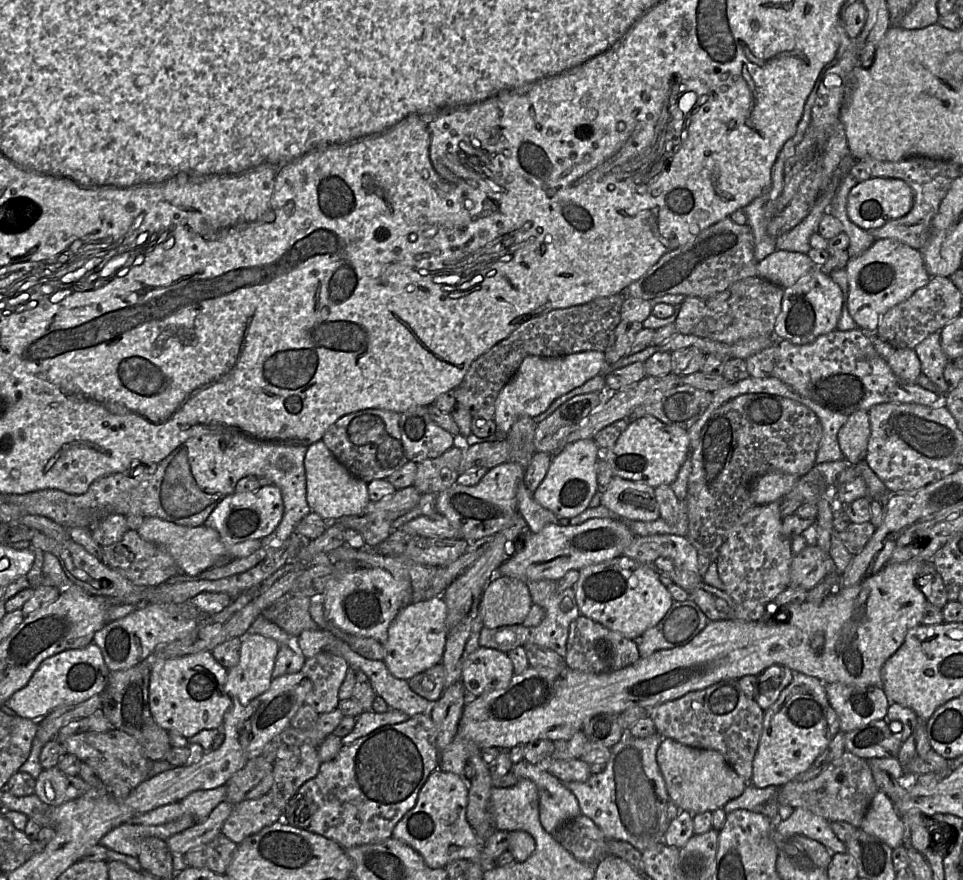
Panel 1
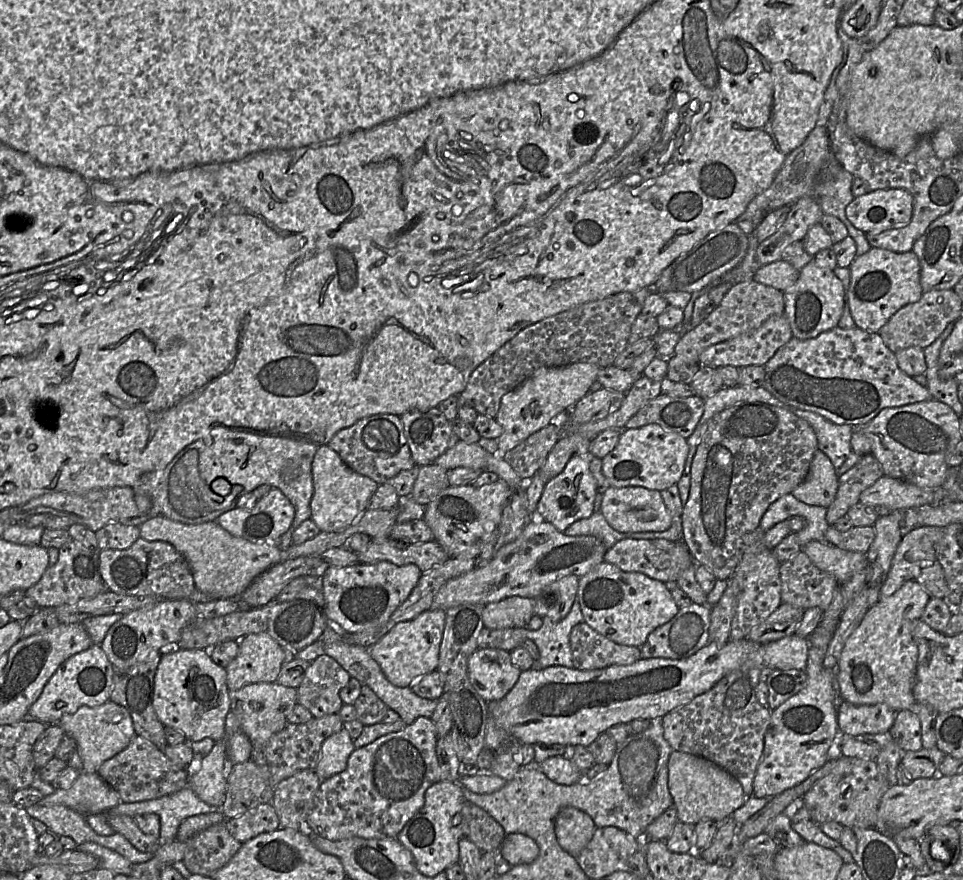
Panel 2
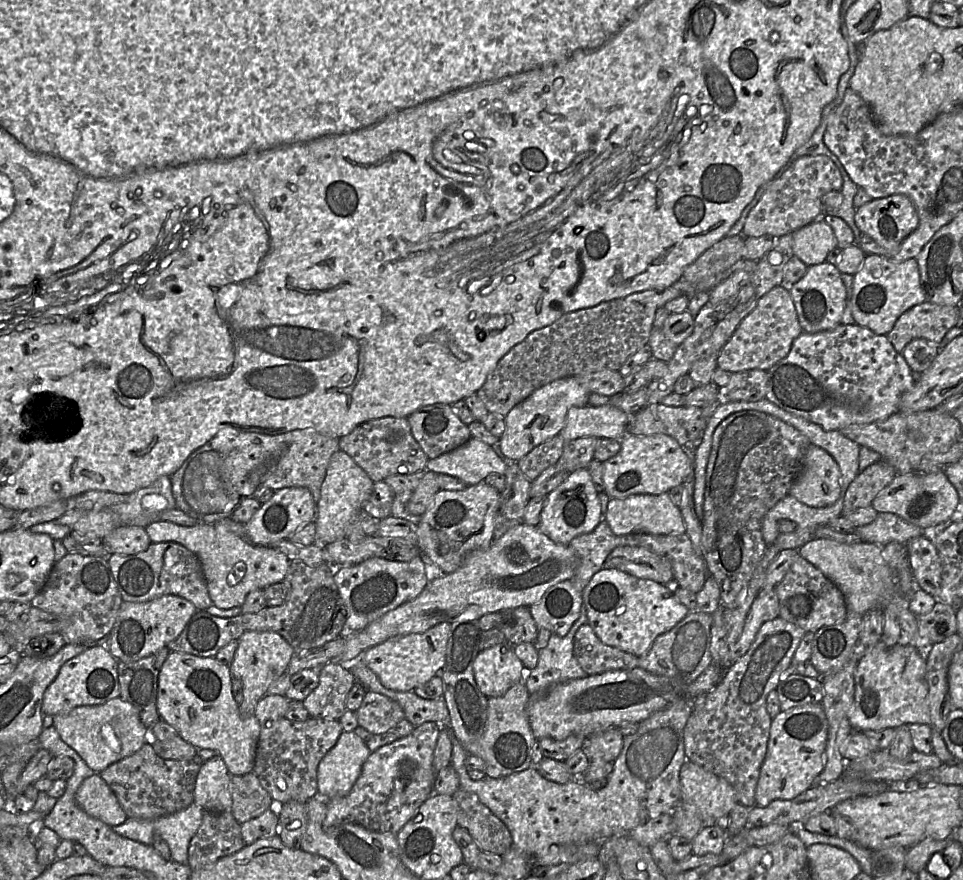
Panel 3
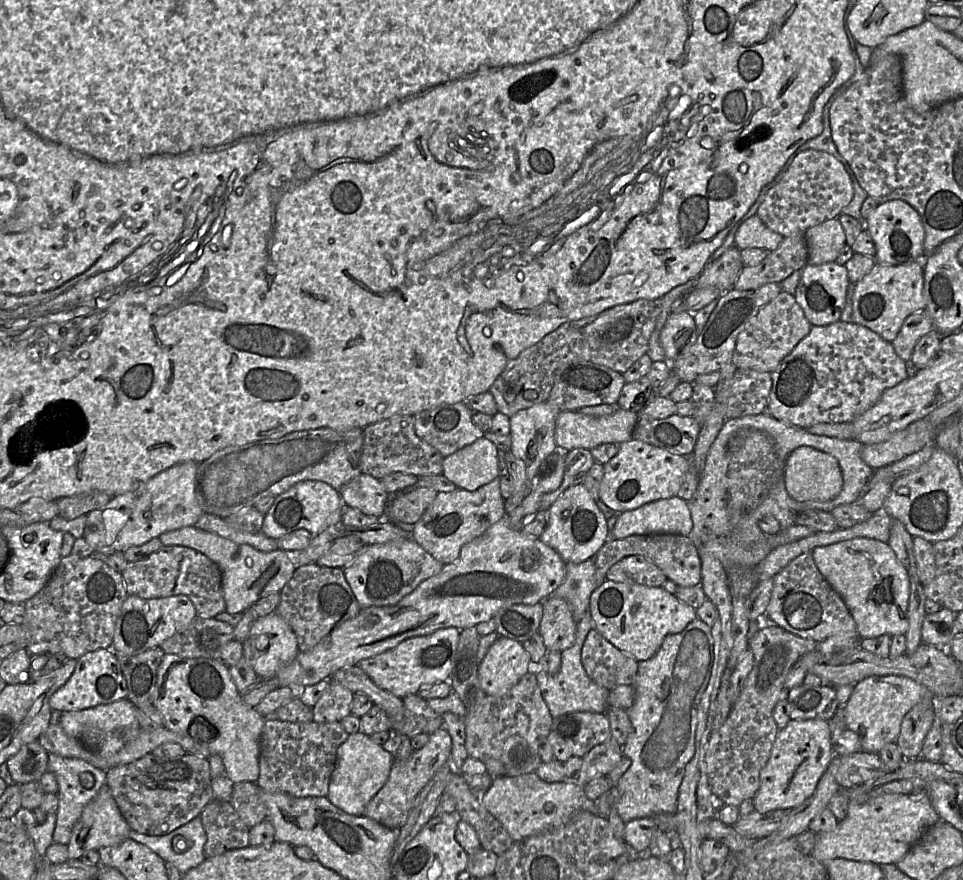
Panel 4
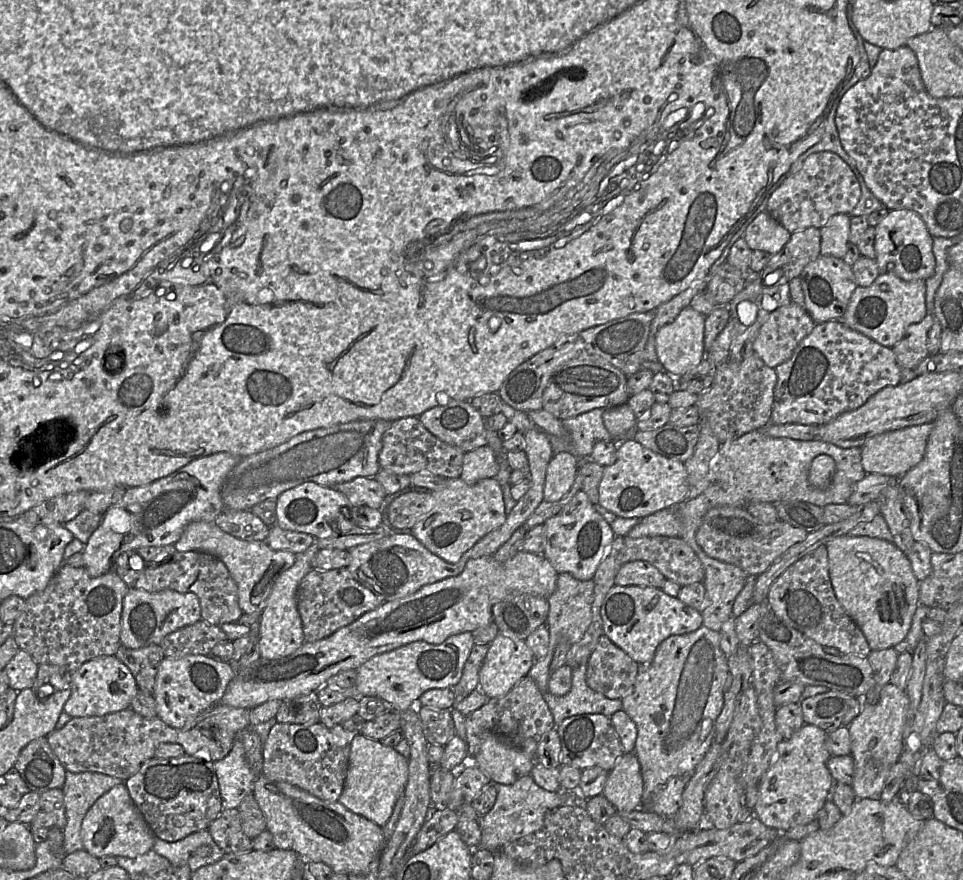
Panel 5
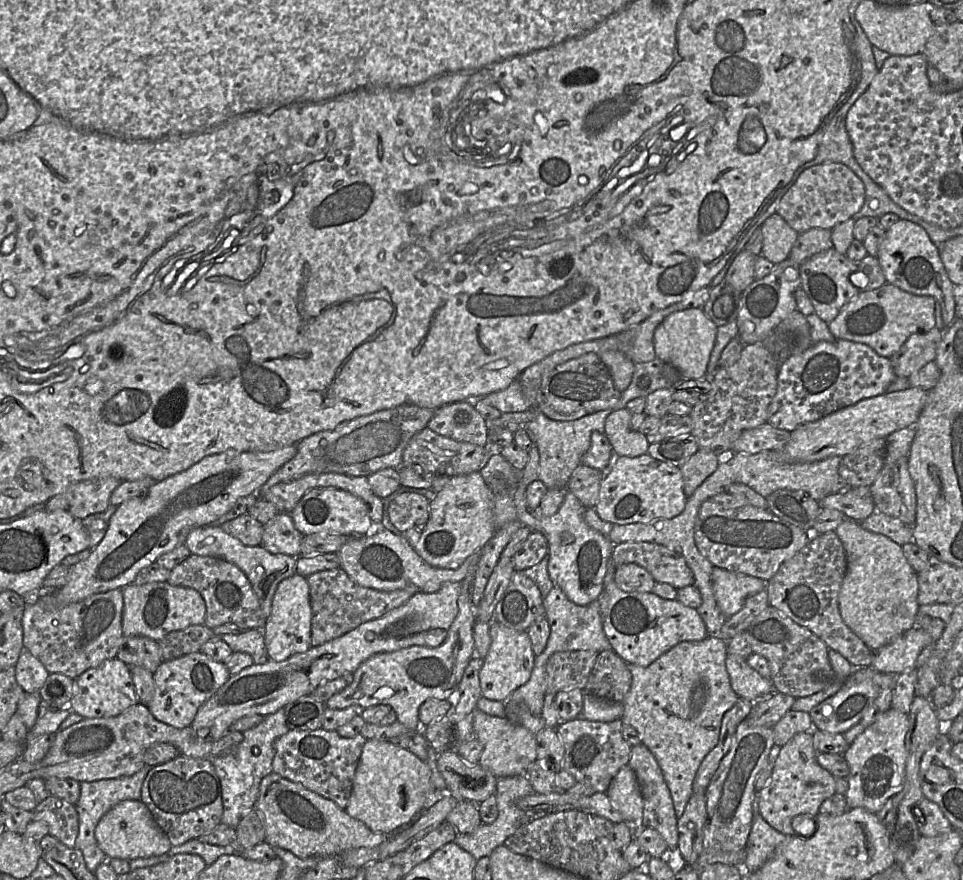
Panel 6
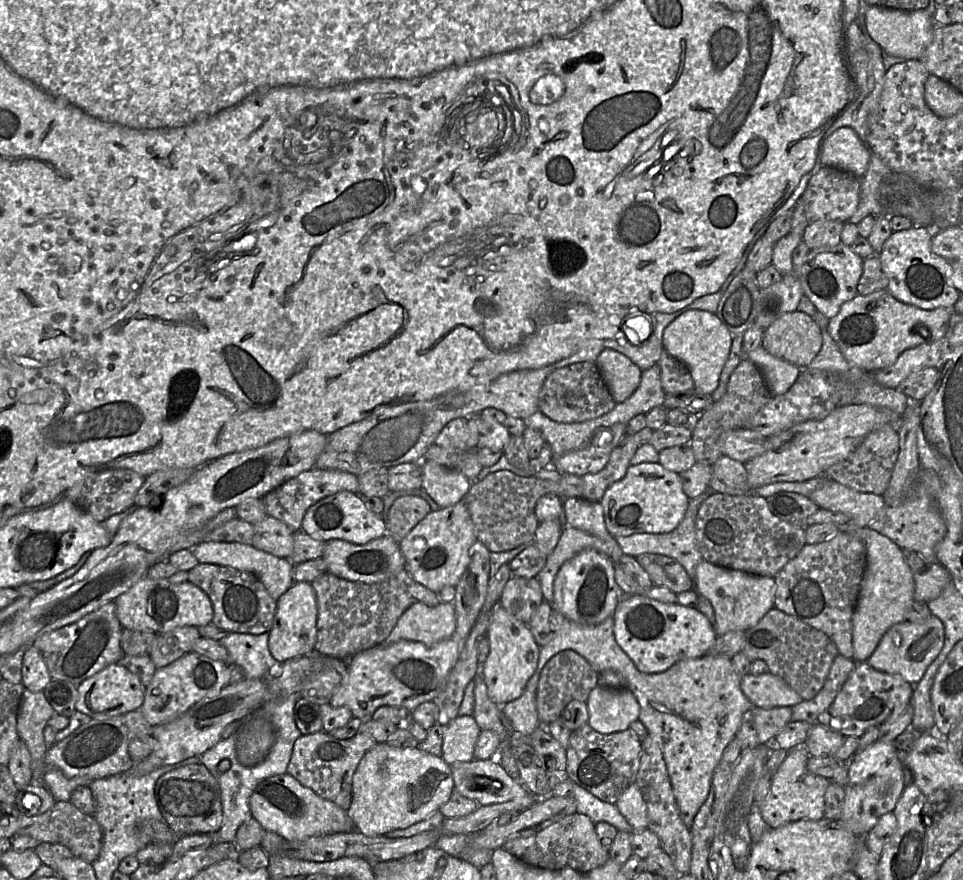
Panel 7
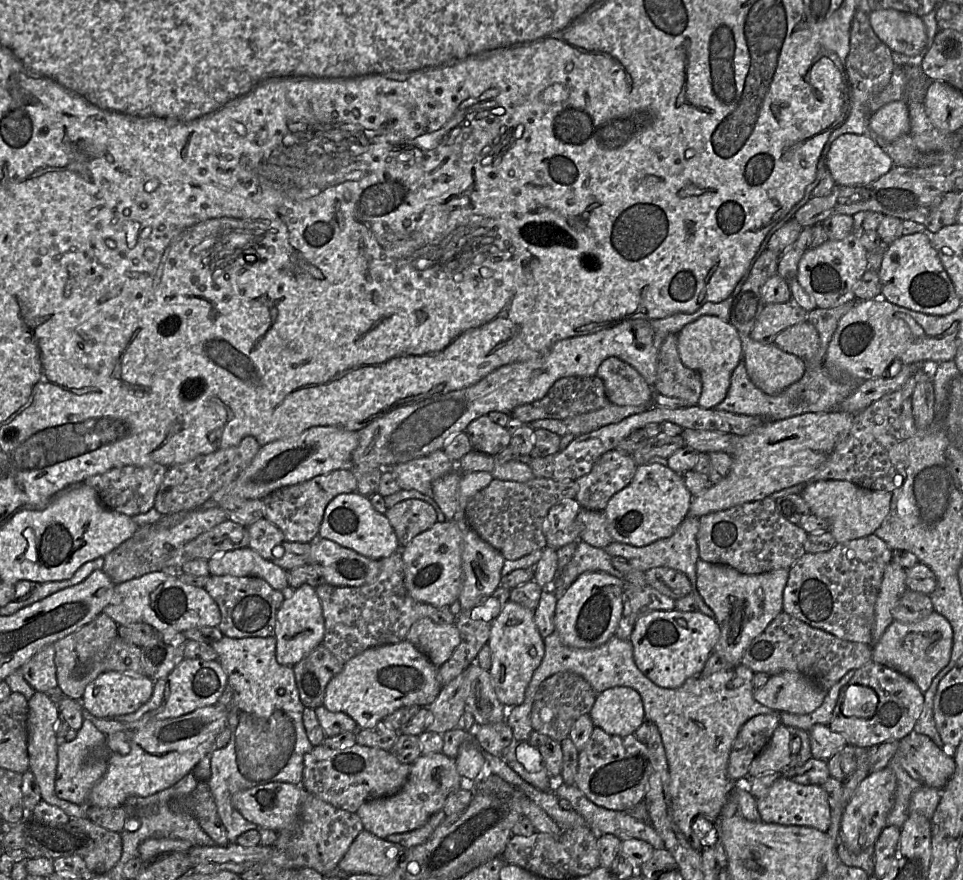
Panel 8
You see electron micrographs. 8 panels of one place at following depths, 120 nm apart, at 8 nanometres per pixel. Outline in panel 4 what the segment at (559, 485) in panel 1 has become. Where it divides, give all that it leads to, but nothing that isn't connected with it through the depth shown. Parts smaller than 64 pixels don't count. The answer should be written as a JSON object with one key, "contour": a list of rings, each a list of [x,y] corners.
{"contour":[[[582,483],[567,488],[549,508],[546,526],[540,537],[565,563],[576,564],[594,558],[609,538],[607,519]]]}

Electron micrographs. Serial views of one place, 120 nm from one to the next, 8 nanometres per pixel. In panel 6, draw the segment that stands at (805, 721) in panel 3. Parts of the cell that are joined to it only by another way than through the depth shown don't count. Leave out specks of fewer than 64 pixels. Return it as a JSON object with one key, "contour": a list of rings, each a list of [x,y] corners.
{"contour":[[[812,731],[797,733],[781,746],[773,770],[766,785],[758,792],[758,810],[761,817],[776,831],[786,835],[797,835],[792,827],[794,817],[809,815],[800,829],[800,836],[811,836],[815,831],[813,819],[819,813],[822,802],[835,793],[835,777],[822,768],[817,760]]]}

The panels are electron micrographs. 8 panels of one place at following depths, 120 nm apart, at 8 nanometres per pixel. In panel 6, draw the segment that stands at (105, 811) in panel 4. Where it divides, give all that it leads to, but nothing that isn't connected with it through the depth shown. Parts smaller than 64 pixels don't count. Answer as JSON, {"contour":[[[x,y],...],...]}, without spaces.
{"contour":[[[125,800],[110,809],[98,822],[95,838],[108,858],[132,860],[160,856],[172,847],[169,838],[158,826],[148,807],[141,801]]]}

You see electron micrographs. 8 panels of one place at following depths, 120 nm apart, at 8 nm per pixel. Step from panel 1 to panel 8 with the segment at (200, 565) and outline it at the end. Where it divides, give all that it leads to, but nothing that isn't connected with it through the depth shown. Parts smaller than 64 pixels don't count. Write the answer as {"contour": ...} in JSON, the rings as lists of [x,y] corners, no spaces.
{"contour":[[[250,547],[216,554],[208,560],[208,567],[211,575],[258,577],[268,582],[275,590],[287,592],[290,589],[288,571],[264,559]]]}

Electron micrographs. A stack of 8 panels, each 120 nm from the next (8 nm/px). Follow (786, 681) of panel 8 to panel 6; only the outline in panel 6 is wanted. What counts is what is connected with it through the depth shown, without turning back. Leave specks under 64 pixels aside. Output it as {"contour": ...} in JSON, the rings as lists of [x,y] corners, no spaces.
{"contour":[[[727,653],[726,669],[734,692],[752,703],[757,703],[777,691],[771,679],[762,677],[748,665],[746,659],[738,655]]]}

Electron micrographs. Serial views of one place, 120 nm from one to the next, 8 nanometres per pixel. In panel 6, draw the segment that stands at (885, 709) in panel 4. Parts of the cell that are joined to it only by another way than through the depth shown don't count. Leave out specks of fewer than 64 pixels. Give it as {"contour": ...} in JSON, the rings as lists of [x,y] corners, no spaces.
{"contour":[[[890,708],[877,714],[874,722],[848,746],[843,754],[850,769],[845,793],[848,808],[861,807],[876,814],[890,797],[901,791],[907,759],[905,739],[908,730],[909,715]]]}

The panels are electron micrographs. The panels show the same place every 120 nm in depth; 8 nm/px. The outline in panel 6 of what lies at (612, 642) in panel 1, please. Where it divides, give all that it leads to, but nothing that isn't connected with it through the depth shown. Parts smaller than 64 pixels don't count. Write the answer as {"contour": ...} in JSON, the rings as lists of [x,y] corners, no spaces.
{"contour":[[[613,649],[604,650],[596,658],[585,691],[601,699],[622,702],[631,683],[628,664]]]}

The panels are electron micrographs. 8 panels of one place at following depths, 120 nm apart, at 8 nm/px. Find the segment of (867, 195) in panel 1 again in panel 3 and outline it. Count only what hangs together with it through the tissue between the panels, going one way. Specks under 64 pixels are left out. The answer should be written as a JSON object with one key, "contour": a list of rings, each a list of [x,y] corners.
{"contour":[[[904,194],[872,199],[855,211],[855,223],[887,250],[897,250],[919,224],[912,200]]]}

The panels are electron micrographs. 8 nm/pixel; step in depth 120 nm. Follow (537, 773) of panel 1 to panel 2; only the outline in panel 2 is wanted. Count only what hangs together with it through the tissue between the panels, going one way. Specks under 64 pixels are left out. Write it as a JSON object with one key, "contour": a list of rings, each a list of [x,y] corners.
{"contour":[[[575,807],[562,808],[555,819],[555,834],[560,846],[575,858],[592,839],[595,830],[592,818]]]}

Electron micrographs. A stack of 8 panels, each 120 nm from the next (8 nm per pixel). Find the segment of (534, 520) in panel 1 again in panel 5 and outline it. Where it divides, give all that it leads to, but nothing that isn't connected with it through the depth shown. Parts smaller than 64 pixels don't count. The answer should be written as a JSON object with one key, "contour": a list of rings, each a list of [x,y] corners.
{"contour":[[[484,445],[464,453],[460,479],[469,485],[485,478],[494,478],[499,465],[493,449]]]}

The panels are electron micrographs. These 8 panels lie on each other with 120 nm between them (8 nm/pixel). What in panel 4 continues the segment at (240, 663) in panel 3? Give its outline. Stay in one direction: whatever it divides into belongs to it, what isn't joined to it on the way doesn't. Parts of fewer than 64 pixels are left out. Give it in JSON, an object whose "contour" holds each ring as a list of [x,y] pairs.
{"contour":[[[275,611],[259,617],[248,637],[242,642],[243,656],[250,663],[259,679],[268,679],[291,663],[299,653],[297,637],[289,624]]]}

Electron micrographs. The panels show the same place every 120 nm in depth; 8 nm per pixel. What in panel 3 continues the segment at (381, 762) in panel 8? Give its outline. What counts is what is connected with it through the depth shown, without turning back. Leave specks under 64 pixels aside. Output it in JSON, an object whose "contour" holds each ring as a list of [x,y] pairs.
{"contour":[[[283,717],[261,727],[253,772],[274,803],[307,802],[318,795],[318,765],[342,732],[339,720],[313,717],[305,721],[290,721]]]}

